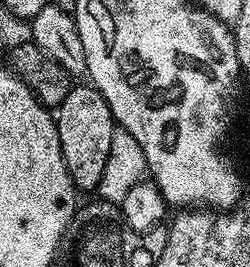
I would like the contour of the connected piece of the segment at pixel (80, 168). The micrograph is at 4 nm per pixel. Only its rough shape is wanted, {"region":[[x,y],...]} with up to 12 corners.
{"region":[[73,85],[55,107],[72,182],[95,191],[118,129],[102,92]]}

